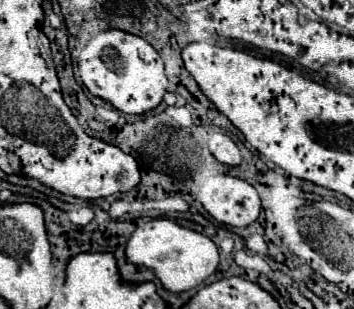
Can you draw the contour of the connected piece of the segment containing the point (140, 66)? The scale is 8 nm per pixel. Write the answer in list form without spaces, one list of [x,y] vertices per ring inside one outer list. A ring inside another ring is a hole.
[[[120,30],[100,32],[86,44],[78,56],[78,74],[92,96],[106,100],[124,114],[144,114],[156,108],[168,92],[168,78],[158,52],[144,38]]]

